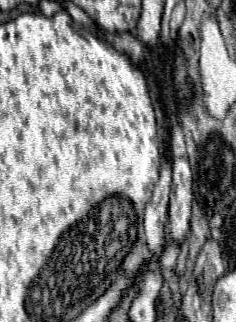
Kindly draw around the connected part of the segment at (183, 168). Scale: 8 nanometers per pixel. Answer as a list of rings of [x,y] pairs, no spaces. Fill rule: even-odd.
[[[173,157],[173,185],[171,185],[171,203],[169,219],[165,225],[165,241],[181,241],[189,231],[191,201],[193,201],[193,175],[189,161],[185,157]]]

